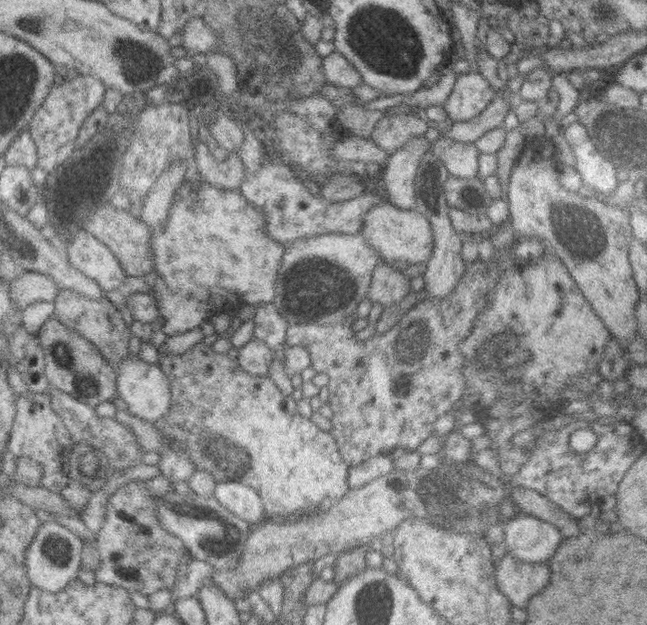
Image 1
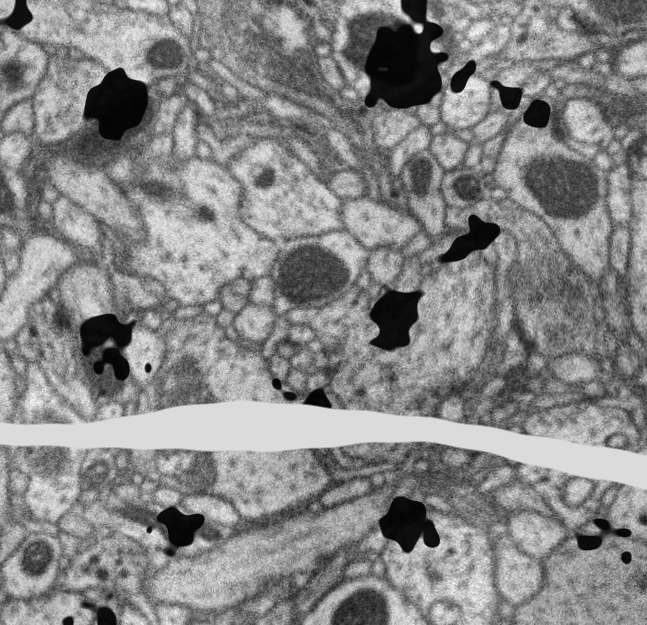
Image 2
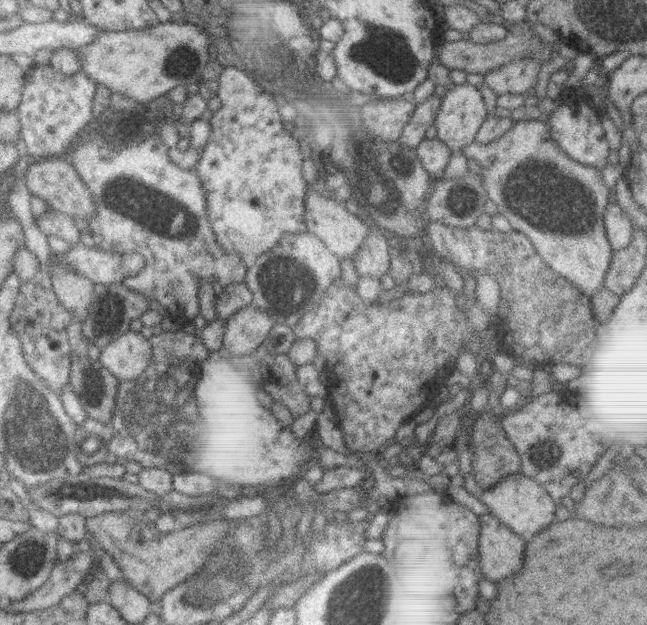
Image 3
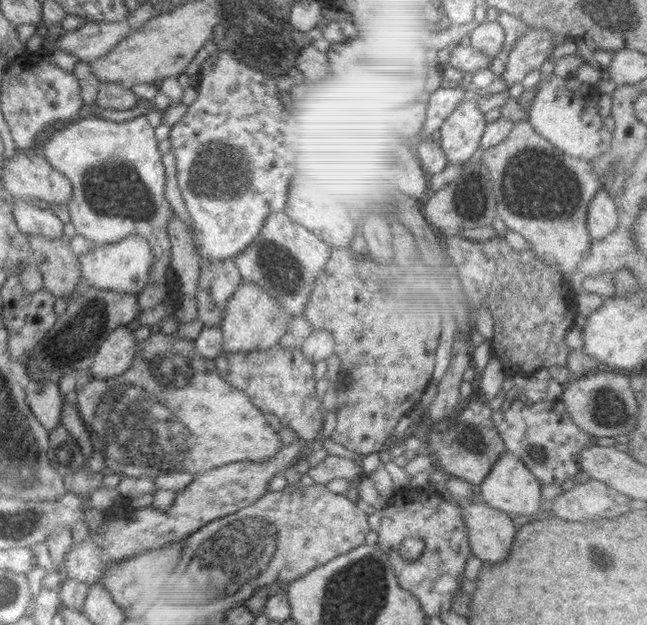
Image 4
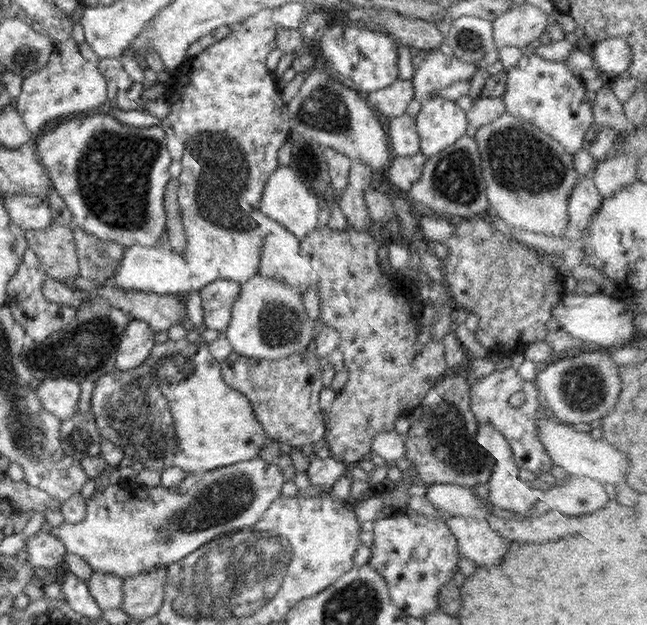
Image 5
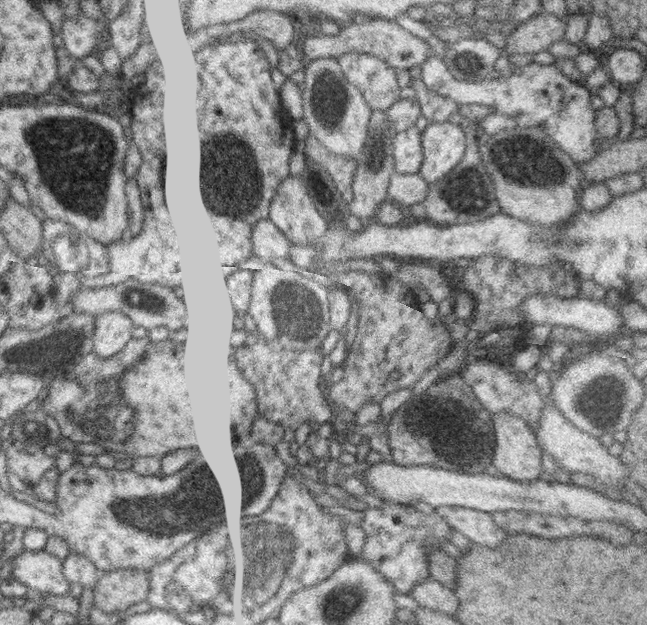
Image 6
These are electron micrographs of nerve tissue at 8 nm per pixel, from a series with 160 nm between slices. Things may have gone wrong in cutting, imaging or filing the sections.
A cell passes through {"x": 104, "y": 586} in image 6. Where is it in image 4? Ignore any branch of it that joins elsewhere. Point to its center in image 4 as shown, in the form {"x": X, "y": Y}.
{"x": 139, "y": 580}

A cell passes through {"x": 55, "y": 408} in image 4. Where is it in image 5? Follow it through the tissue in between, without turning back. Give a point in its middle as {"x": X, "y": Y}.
{"x": 60, "y": 397}

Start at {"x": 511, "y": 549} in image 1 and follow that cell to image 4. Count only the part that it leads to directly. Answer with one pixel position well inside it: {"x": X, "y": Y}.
{"x": 512, "y": 488}

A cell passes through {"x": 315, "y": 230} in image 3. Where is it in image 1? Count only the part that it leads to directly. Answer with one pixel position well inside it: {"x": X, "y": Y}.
{"x": 399, "y": 235}

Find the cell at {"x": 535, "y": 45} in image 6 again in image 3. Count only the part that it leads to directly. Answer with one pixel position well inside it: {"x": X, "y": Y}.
{"x": 517, "y": 77}

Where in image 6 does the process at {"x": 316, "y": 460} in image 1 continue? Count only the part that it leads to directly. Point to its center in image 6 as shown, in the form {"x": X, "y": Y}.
{"x": 141, "y": 401}

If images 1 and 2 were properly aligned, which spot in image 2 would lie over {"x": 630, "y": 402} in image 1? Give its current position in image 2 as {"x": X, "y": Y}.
{"x": 629, "y": 390}

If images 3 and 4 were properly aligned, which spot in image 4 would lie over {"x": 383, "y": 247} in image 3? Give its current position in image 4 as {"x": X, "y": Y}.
{"x": 394, "y": 252}

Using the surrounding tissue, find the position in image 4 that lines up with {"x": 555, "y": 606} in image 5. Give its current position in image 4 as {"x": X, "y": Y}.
{"x": 547, "y": 588}

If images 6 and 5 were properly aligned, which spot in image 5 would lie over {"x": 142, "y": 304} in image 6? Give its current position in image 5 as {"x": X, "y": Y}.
{"x": 155, "y": 307}

